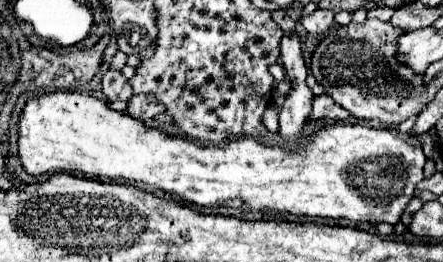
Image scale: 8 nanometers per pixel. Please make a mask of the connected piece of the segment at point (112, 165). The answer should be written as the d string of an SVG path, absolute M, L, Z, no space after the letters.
M56 90L52 94L40 94L40 96L34 96L26 102L22 114L20 114L20 120L18 120L18 140L16 140L16 146L18 146L18 158L22 162L22 168L32 174L32 176L40 176L40 174L56 174L56 172L72 172L74 176L80 176L80 178L90 178L90 180L120 180L120 182L142 182L146 186L152 186L152 188L158 188L158 190L164 190L164 192L170 192L174 196L180 196L184 198L184 202L188 204L200 204L200 206L232 206L232 208L252 208L252 210L262 210L262 208L272 208L272 210L280 210L280 212L290 212L290 214L300 214L300 216L320 216L320 218L348 218L348 220L354 220L354 222L370 222L370 224L378 224L378 222L388 222L388 224L396 224L404 212L404 208L408 206L408 202L412 200L414 196L414 188L416 184L424 178L424 164L426 164L426 156L422 152L422 144L418 142L416 136L408 134L400 134L396 128L366 128L366 126L328 126L320 132L314 134L314 138L304 144L304 146L298 146L296 152L288 152L288 150L282 150L278 146L264 146L264 144L258 144L254 138L244 138L244 140L234 140L230 142L228 146L224 148L200 148L188 140L182 140L182 138L172 138L172 136L166 136L162 134L160 130L154 130L154 128L146 128L140 120L124 114L124 112L116 112L116 110L110 110L106 106L104 100L98 100L98 98L92 98L88 94L80 94L80 92L64 92L64 90Z

